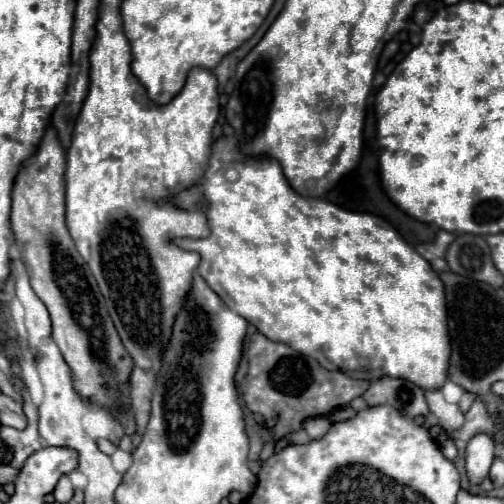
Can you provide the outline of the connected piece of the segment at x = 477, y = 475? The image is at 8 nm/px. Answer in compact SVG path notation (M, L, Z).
M478 433L466 447L466 471L472 483L482 483L494 459L494 441L488 433Z

